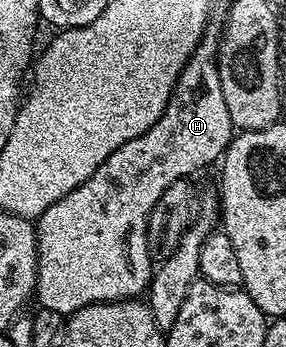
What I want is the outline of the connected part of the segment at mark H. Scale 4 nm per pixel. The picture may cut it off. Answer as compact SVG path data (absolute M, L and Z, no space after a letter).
M210 21L205 26L205 32L201 34L196 49L191 53L187 65L183 65L183 69L179 73L177 83L173 86L173 92L165 106L165 112L159 117L159 121L155 121L155 125L151 125L151 129L147 129L147 133L135 137L135 141L127 141L127 145L119 145L119 149L115 149L115 153L111 153L111 157L107 157L107 161L103 161L103 165L99 165L99 169L95 169L95 173L91 173L91 177L87 177L87 181L83 181L83 185L71 189L71 193L67 193L67 197L55 201L55 205L51 205L51 209L47 209L36 219L37 290L35 299L36 302L39 301L38 304L41 307L55 309L55 313L68 317L92 303L114 303L116 299L136 299L146 294L155 270L154 261L147 253L147 221L151 217L151 209L155 209L155 201L159 201L159 197L163 197L163 189L167 189L167 185L171 185L171 181L196 176L196 171L203 170L208 163L216 164L224 156L225 150L229 147L235 134L231 113L227 113L227 101L223 101L223 85L219 81L219 69L217 68L217 45L221 41L222 30L222 24L217 21Z

